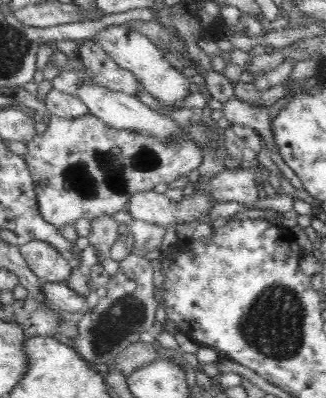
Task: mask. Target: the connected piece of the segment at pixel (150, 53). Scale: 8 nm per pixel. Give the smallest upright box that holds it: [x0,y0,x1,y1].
[94,23,189,105]

